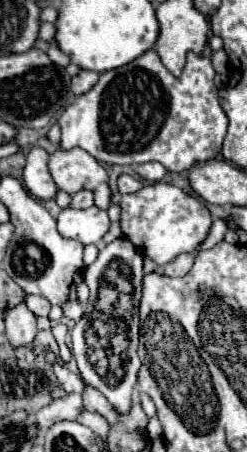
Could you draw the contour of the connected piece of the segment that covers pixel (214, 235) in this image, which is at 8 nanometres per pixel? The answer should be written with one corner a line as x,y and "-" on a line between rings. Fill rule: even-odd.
213,220
213,226
211,226
211,230
209,230
209,236
207,236
207,240
199,246
199,250
207,250
207,248
213,248
215,244
219,244
221,240
223,240
223,236
225,236
225,232
227,232
227,224
223,222
223,220

